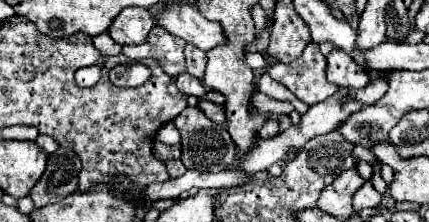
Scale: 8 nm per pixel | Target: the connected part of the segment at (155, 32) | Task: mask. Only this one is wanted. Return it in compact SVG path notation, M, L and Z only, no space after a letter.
M155 26L143 44L123 46L123 56L127 56L129 60L141 60L151 56L161 64L161 68L169 76L177 78L177 74L185 72L185 56L183 56L185 44L187 42L169 34L165 28Z

